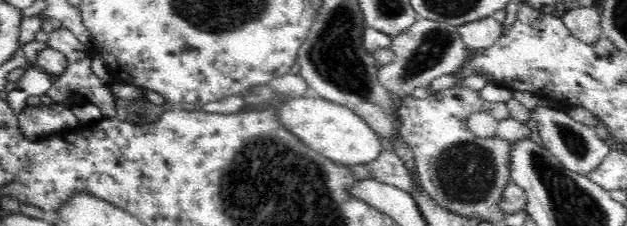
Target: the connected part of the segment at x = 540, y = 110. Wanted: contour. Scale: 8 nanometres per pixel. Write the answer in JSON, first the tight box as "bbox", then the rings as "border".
{"bbox":[530,104,611,176],"border":[[[542,104],[530,112],[530,118],[537,124],[544,146],[559,159],[567,170],[586,176],[603,162],[611,150],[593,129],[571,118],[563,107],[557,108]]]}

